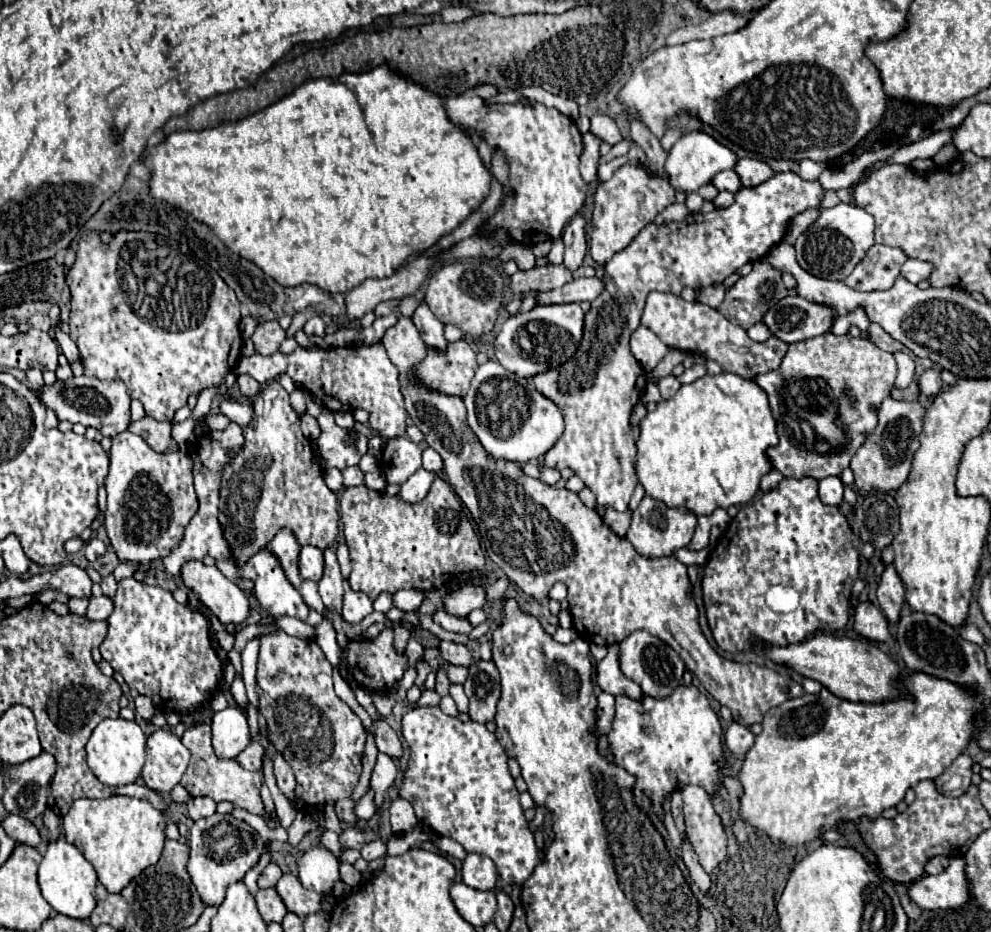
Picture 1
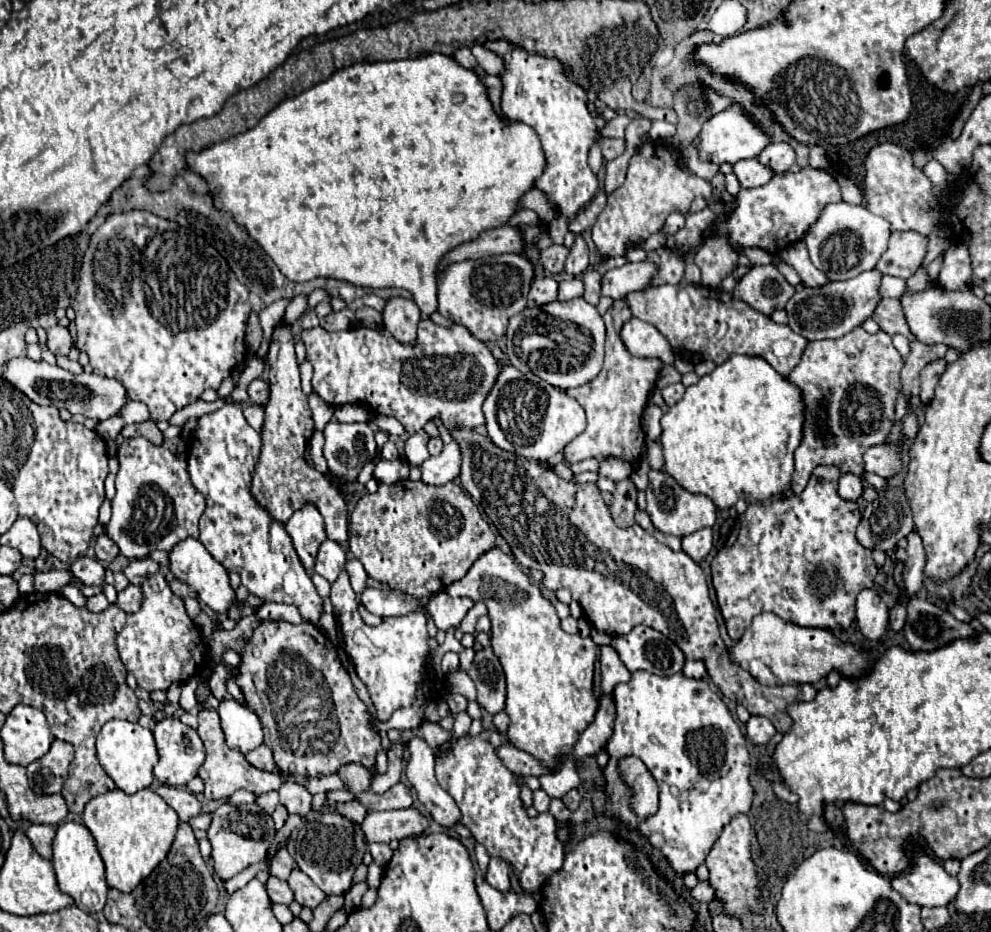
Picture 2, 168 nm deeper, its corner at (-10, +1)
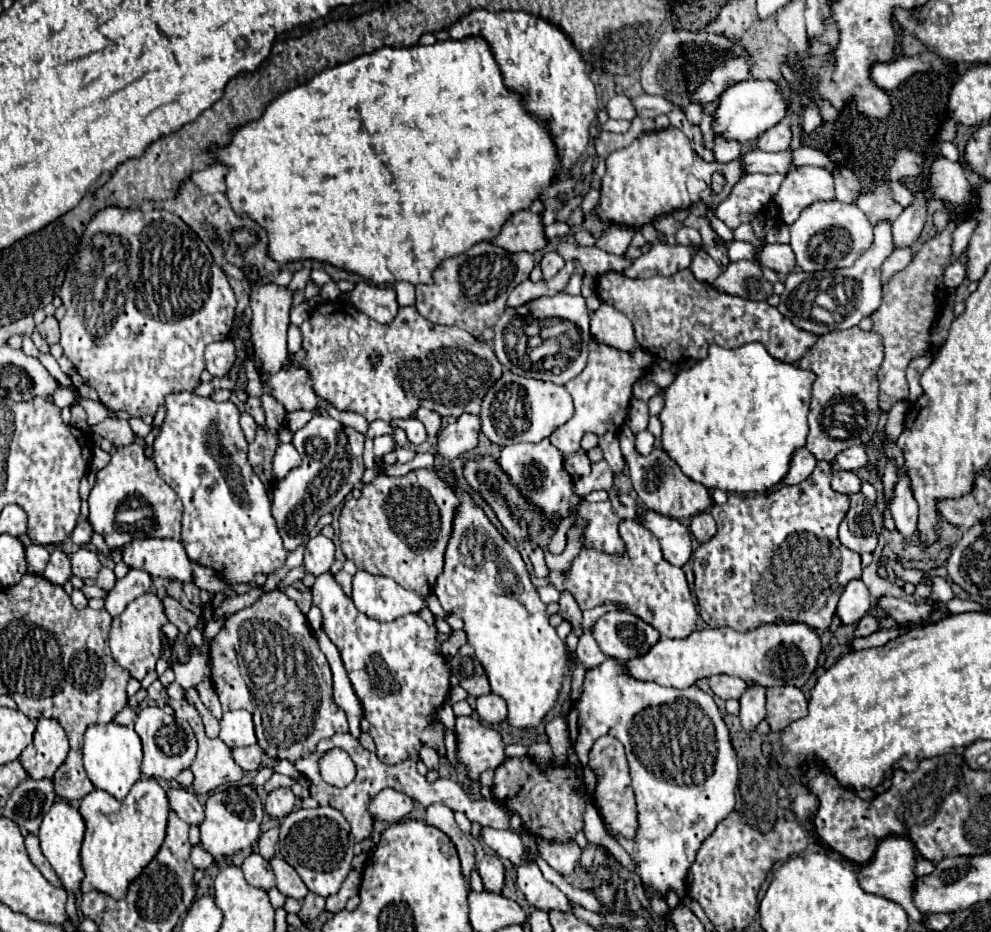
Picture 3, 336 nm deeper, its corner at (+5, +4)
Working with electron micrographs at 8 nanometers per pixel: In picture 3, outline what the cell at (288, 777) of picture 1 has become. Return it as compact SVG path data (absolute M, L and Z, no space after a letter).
M278 787L274 789L268 799L266 799L266 813L274 819L282 819L284 815L288 815L288 811L292 811L296 807L296 797L292 793L290 787Z

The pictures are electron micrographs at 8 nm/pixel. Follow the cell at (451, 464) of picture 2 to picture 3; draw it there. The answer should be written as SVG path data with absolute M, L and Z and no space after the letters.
M462 415L456 421L450 421L440 433L436 441L436 455L440 461L452 461L474 449L478 443L480 419L478 415Z

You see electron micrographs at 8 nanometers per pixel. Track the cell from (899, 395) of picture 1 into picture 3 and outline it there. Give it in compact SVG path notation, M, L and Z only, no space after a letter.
M948 223L946 229L926 241L920 251L914 255L908 267L898 271L882 289L882 305L870 315L874 321L874 331L882 335L884 341L884 363L878 371L878 381L880 381L880 409L890 411L890 407L908 397L908 383L904 377L906 365L918 357L930 351L930 329L932 323L936 321L936 315L940 311L940 301L938 301L938 291L944 291L940 287L940 267L948 263L948 249L950 249L950 233L954 223Z

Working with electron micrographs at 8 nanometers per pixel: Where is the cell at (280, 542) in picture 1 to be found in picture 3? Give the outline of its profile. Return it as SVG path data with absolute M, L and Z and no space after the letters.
M328 415L312 417L294 433L292 443L302 455L302 465L292 469L284 481L278 481L272 493L272 517L286 551L296 551L308 539L318 519L326 513L332 513L344 501L364 471L364 435L344 427L340 421Z

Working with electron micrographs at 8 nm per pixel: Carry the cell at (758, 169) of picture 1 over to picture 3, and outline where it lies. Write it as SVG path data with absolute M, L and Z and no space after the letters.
M782 123L770 127L760 139L758 139L758 149L760 151L768 151L768 153L778 153L778 151L786 151L790 145L790 129Z

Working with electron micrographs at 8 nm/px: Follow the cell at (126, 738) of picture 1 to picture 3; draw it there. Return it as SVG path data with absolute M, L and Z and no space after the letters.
M96 723L90 725L84 733L84 769L94 783L96 789L108 791L116 799L124 799L132 785L142 777L140 763L142 763L142 743L136 735L134 727L124 727L116 723Z

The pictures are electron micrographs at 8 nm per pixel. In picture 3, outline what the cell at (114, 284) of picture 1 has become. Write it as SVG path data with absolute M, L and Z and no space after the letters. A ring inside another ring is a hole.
M114 205L100 209L92 217L92 221L86 225L86 231L78 245L78 253L66 271L66 279L64 279L64 285L58 295L66 307L66 315L60 321L60 345L64 349L64 355L74 363L76 371L84 377L84 381L98 391L102 403L106 403L112 409L126 409L130 415L140 417L140 419L146 415L154 417L158 407L164 403L166 395L180 393L180 391L192 391L200 383L200 373L206 369L204 349L210 343L228 339L228 333L230 333L230 327L234 321L234 309L236 309L234 291L228 283L226 273L214 263L204 241L180 217L176 217L168 211L162 211L162 209L142 211L142 209L122 209L122 207L114 207ZM104 321L112 321L110 327L106 327L106 331L104 331Z

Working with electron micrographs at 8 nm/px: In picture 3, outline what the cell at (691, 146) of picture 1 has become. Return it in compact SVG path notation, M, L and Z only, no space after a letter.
M746 79L744 83L736 83L734 87L728 87L728 91L724 91L714 111L712 129L718 137L726 141L738 141L744 145L758 139L764 131L780 123L784 113L786 113L786 105L782 101L782 95L770 81Z

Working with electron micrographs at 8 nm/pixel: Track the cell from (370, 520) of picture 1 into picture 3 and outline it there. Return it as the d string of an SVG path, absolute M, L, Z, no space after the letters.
M418 469L404 477L386 477L378 475L372 483L362 489L358 499L346 499L340 511L340 549L346 559L354 561L354 565L372 575L382 575L394 579L404 589L412 589L420 595L428 595L438 575L444 569L444 553L452 535L454 517L460 507L460 501L454 489L434 471L434 469Z

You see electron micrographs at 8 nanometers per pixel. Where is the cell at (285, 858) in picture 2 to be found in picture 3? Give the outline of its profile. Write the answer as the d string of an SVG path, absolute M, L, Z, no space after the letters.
M272 827L268 829L262 837L260 837L260 843L258 843L258 853L270 861L274 857L274 849L276 849L276 841L278 841L278 829Z

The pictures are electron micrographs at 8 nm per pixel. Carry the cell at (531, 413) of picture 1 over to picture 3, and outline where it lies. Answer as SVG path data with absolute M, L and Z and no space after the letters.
M504 371L502 377L486 391L480 409L480 431L494 445L508 447L514 443L540 443L574 415L572 397L560 385L536 381Z

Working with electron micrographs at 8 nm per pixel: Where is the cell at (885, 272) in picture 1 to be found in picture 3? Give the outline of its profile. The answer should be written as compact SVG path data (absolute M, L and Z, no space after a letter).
M922 191L916 193L916 201L914 205L906 207L902 211L902 215L892 223L892 237L894 237L894 247L912 247L924 227L924 221L928 217L928 209L926 209L928 201L924 199Z

